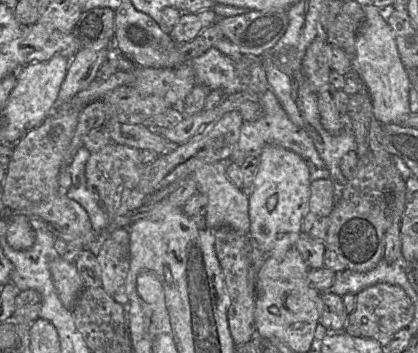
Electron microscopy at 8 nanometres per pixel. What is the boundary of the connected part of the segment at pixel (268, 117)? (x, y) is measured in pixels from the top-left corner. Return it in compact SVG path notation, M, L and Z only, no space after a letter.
M271 89L267 90L261 96L260 102L263 106L263 115L253 122L244 121L241 126L238 142L229 161L241 165L248 157L259 157L265 146L277 145L295 152L306 162L311 182L318 179L329 179L329 170L315 148L312 139L303 129L296 126L289 119L274 92Z

